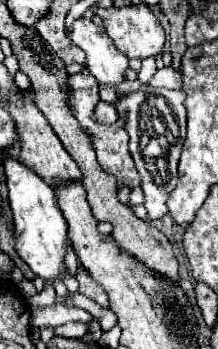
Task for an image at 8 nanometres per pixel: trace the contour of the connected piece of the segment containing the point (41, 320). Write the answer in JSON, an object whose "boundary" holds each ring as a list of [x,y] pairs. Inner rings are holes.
{"boundary":[[[53,304],[49,308],[41,308],[41,310],[33,310],[33,326],[61,326],[65,322],[91,322],[91,314],[87,310],[81,310],[81,308],[69,308],[69,306],[63,306],[63,304]]]}

